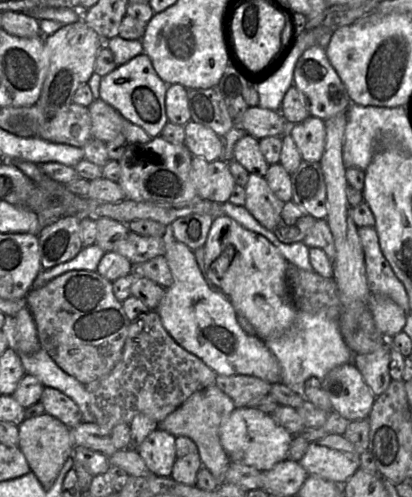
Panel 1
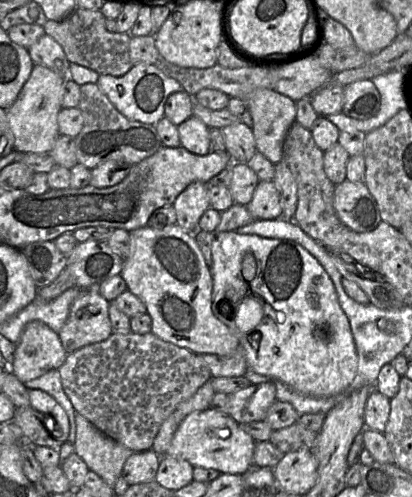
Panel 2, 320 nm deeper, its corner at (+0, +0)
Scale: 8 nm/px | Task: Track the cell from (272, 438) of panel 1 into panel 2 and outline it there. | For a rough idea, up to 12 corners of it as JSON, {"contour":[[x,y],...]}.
{"contour":[[230,415],[182,421],[166,455],[243,475],[256,443]]}

